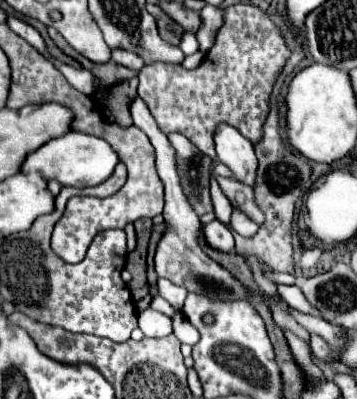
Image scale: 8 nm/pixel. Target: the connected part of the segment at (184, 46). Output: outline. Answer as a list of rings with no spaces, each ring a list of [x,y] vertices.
[[[184,33],[182,43],[180,43],[180,49],[184,51],[184,55],[192,55],[192,53],[196,53],[196,51],[198,51],[196,35],[192,35],[192,33]]]

